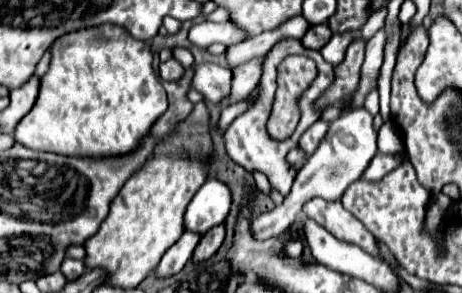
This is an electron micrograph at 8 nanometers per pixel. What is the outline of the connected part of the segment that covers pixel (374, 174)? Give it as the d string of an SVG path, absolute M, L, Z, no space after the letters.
M375 154L373 160L369 162L367 170L363 172L361 180L367 180L367 182L377 182L381 176L385 176L393 166L397 166L397 162L401 162L399 156L385 156L385 154Z

